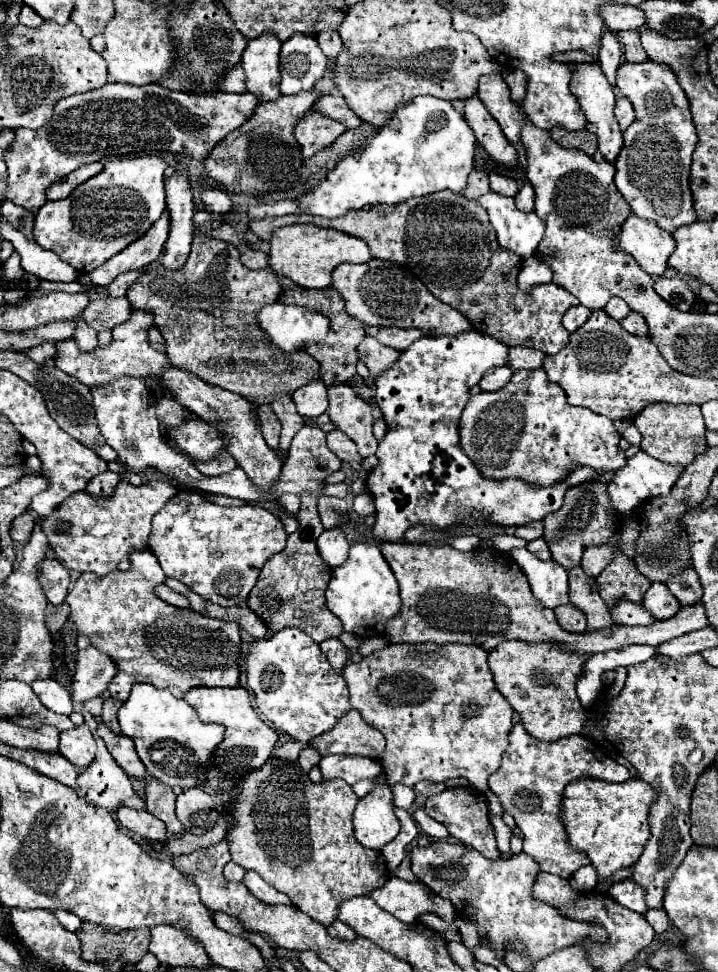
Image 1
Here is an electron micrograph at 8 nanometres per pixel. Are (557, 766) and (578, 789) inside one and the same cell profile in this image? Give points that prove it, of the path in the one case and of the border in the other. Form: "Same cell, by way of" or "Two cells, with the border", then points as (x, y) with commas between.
Two cells, with the border (590, 864), (587, 855), (569, 846), (564, 824), (559, 818), (565, 786), (577, 778), (589, 777), (607, 782), (625, 782), (625, 780), (631, 777)

